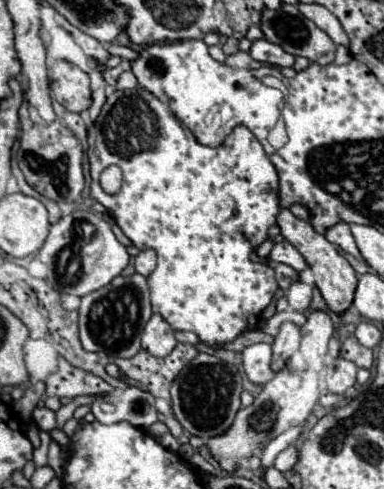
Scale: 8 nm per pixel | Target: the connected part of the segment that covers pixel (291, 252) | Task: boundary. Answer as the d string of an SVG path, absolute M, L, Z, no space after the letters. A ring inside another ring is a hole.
M278 240L274 244L272 252L268 254L268 260L272 264L288 264L288 266L292 266L298 272L302 272L306 268L306 260L302 258L302 254L286 240Z

